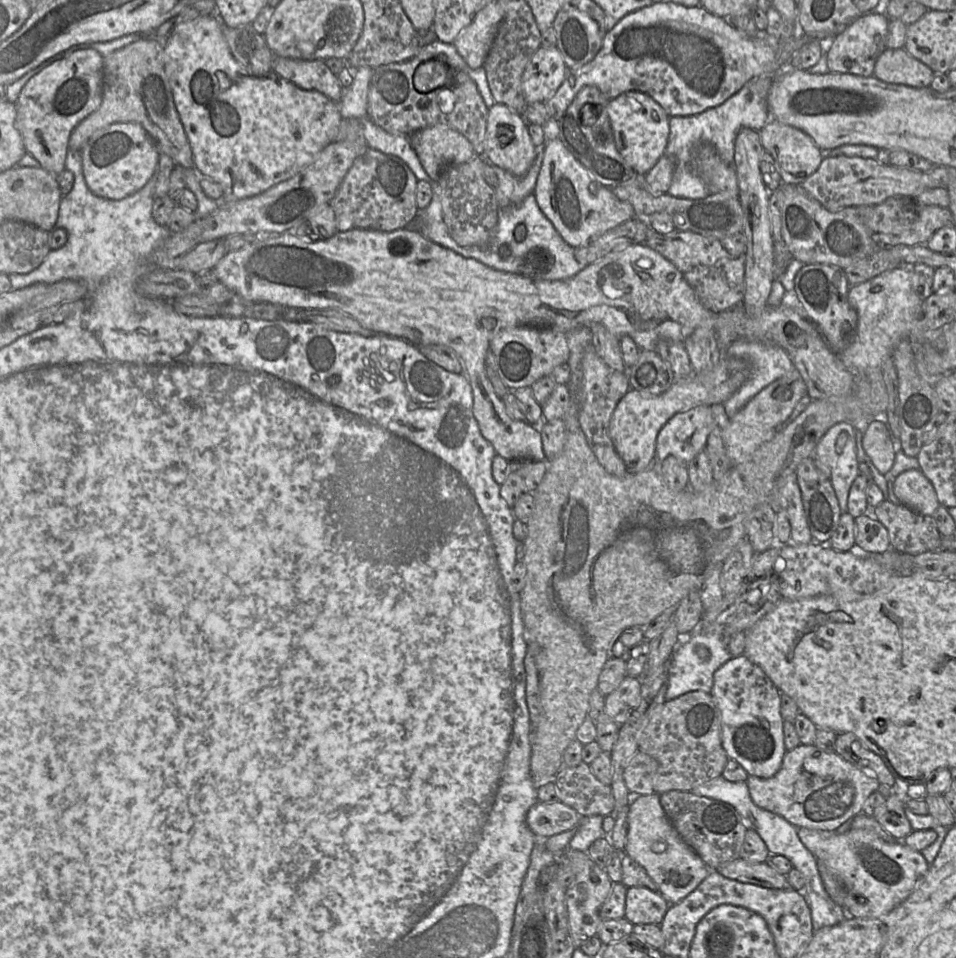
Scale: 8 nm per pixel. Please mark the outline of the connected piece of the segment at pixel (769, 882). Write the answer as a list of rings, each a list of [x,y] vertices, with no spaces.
[[[739,857],[716,870],[726,878],[744,883],[774,889],[790,888],[786,875],[778,872],[769,862],[751,863]]]

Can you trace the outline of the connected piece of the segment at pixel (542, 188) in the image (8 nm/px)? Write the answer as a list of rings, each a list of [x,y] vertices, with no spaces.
[[[558,137],[547,139],[544,144],[543,163],[533,194],[543,214],[573,248],[635,217],[633,206],[620,200],[611,188],[596,182]]]

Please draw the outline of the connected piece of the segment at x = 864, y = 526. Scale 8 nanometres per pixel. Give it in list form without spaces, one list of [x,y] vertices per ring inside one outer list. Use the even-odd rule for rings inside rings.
[[[870,511],[855,518],[855,543],[868,553],[885,552],[891,548],[887,529]]]

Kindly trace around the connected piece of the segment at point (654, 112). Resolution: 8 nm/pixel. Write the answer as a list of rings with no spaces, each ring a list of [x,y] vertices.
[[[635,90],[609,100],[606,109],[617,150],[636,173],[645,175],[665,154],[670,116],[650,95]]]

